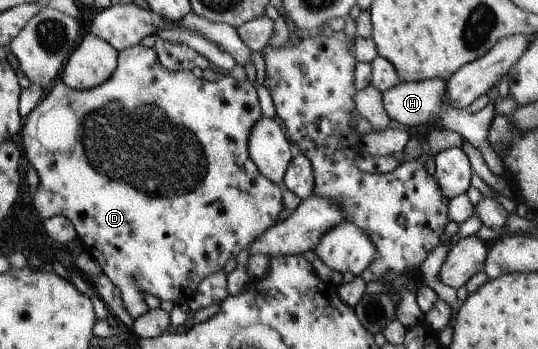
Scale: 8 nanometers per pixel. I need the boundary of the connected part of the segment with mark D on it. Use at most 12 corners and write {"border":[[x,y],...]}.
{"border":[[117,54],[17,138],[133,321],[284,209],[256,88]]}

